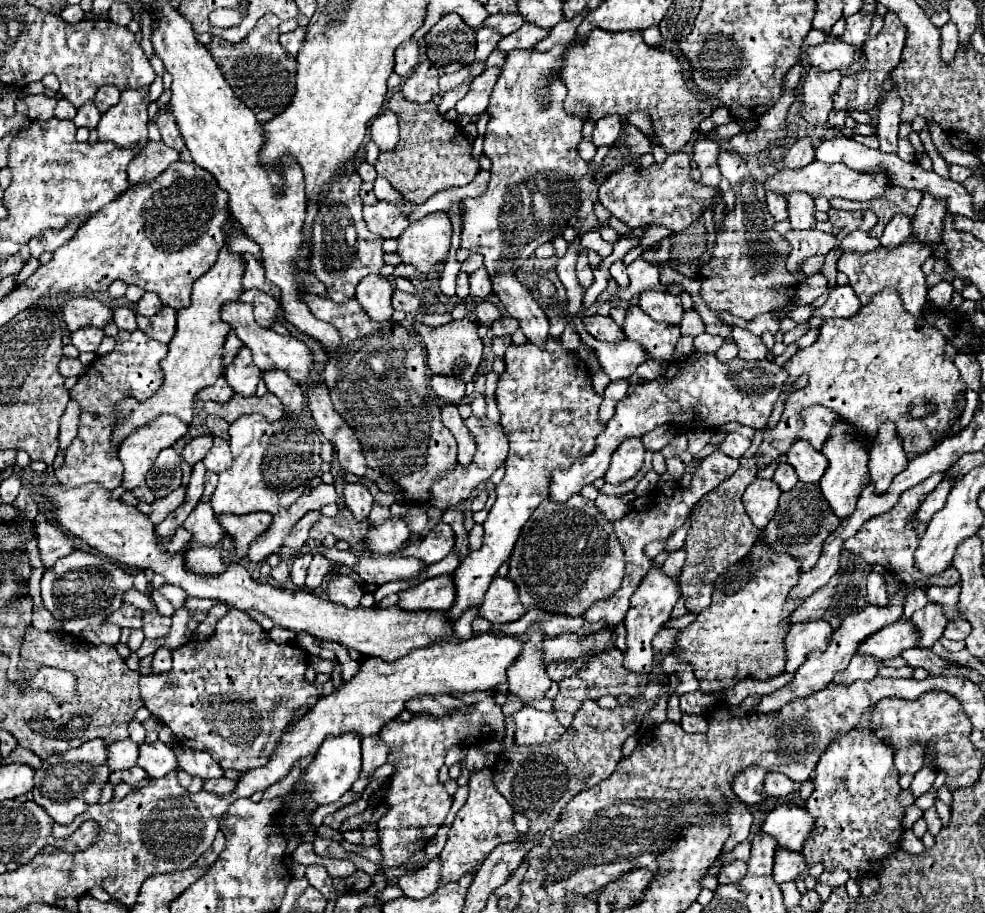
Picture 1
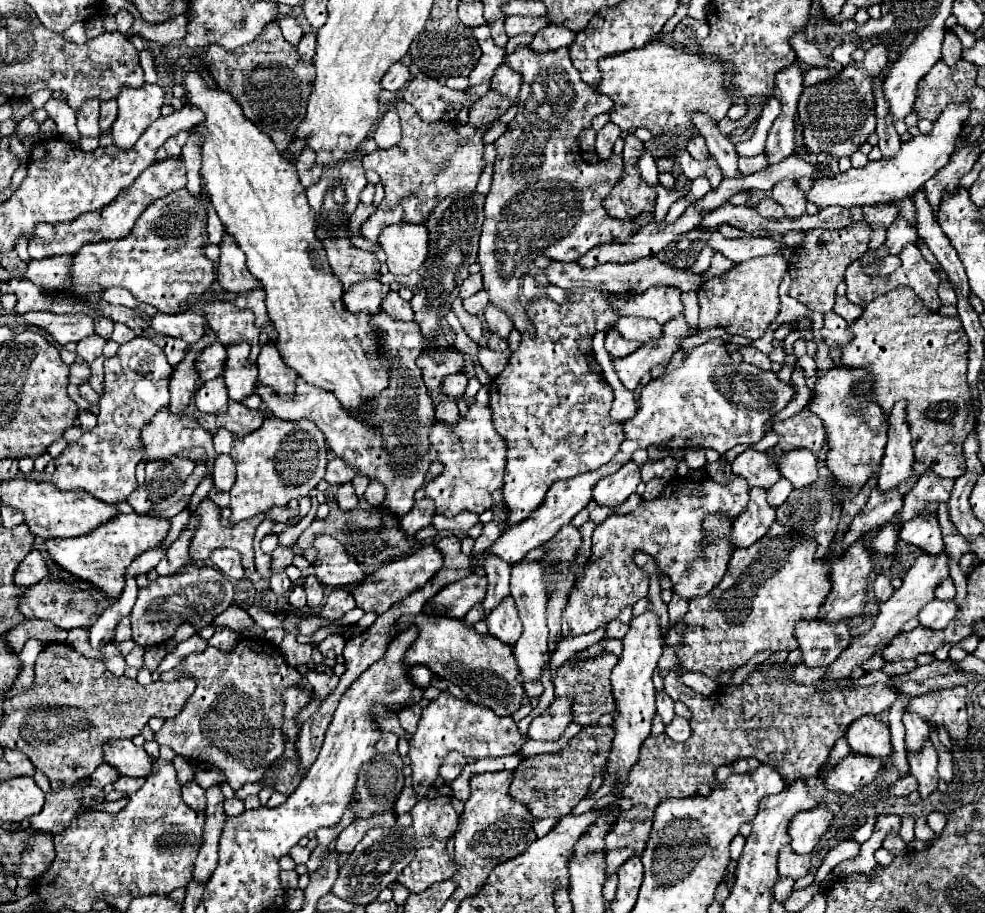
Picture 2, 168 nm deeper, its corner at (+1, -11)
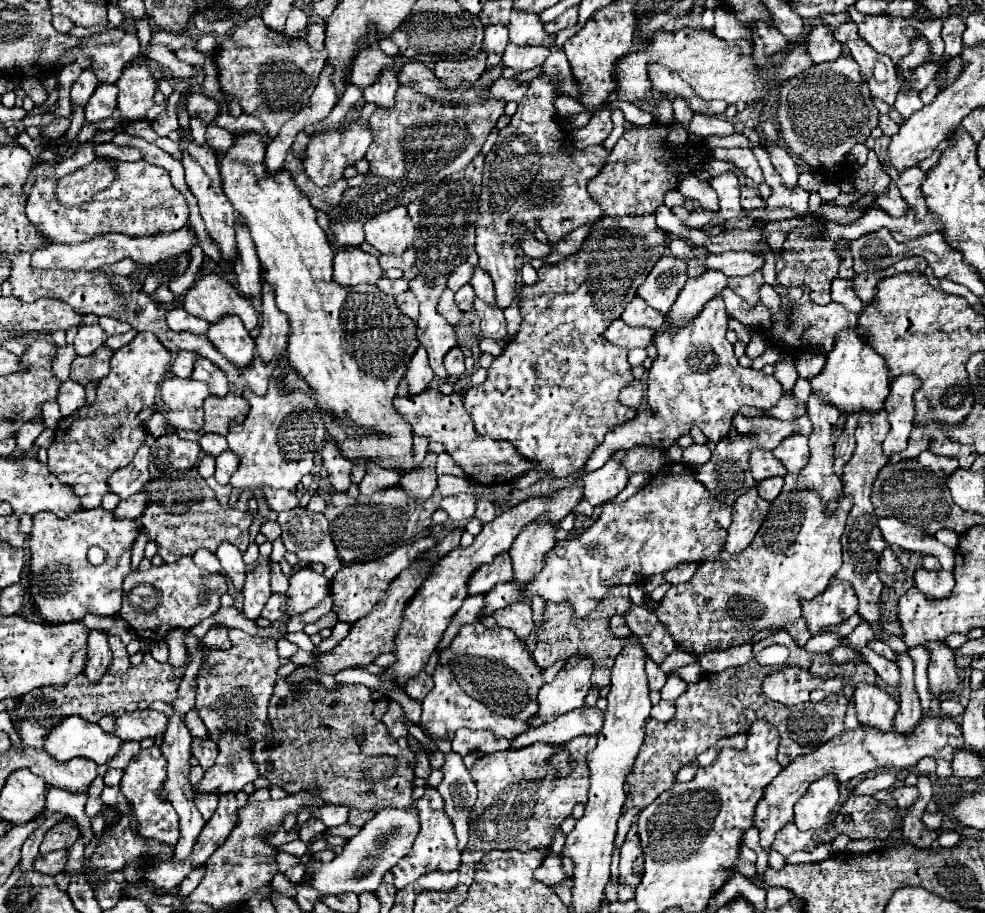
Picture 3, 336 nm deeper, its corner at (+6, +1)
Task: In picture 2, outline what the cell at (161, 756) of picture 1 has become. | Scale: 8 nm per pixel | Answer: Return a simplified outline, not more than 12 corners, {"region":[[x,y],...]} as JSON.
{"region":[[131,740],[103,744],[103,762],[145,778],[153,760]]}

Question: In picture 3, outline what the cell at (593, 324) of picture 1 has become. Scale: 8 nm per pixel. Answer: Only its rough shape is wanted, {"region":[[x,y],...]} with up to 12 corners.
{"region":[[618,318],[606,328],[610,344],[632,350],[652,342],[650,328],[632,328]]}

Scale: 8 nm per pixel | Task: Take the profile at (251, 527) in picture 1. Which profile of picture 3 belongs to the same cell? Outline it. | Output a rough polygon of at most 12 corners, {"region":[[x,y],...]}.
{"region":[[196,468],[154,478],[140,522],[170,564],[232,542],[252,512],[222,506]]}

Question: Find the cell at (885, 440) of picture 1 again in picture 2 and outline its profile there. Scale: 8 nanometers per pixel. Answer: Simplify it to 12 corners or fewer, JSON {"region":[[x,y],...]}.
{"region":[[907,402],[889,412],[889,442],[879,490],[911,476],[913,446]]}

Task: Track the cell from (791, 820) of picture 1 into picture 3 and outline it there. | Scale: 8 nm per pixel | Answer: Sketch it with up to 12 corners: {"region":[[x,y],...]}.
{"region":[[838,780],[810,784],[794,806],[798,830],[820,830],[838,796]]}

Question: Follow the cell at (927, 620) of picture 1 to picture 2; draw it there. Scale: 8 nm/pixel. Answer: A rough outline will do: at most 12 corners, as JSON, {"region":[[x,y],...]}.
{"region":[[931,600],[919,622],[941,630],[957,614],[955,600]]}

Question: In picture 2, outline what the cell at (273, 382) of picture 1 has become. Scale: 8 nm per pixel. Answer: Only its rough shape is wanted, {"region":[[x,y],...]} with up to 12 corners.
{"region":[[275,340],[261,348],[259,382],[291,396],[297,374],[279,356]]}

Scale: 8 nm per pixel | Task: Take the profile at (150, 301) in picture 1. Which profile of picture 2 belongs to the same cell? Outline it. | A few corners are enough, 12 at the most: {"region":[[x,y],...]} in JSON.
{"region":[[157,314],[151,326],[157,334],[199,342],[207,334],[203,316]]}

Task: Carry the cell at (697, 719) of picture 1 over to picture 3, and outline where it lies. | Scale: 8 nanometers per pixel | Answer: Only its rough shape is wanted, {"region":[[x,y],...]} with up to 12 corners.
{"region":[[664,702],[652,706],[654,720],[666,722],[674,718],[674,702]]}

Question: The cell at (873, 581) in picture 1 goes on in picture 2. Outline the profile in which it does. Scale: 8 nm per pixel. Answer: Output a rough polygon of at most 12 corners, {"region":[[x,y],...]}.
{"region":[[879,574],[873,590],[879,602],[887,602],[895,588],[887,576]]}

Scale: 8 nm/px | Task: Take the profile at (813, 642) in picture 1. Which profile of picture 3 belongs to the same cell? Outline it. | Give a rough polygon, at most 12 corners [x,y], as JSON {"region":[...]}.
{"region":[[832,580],[814,600],[802,600],[812,636],[858,612],[848,582]]}

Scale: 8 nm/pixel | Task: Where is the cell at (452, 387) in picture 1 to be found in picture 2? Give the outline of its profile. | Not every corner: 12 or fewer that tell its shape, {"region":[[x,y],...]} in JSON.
{"region":[[465,372],[449,374],[443,392],[455,400],[463,398],[467,388]]}

